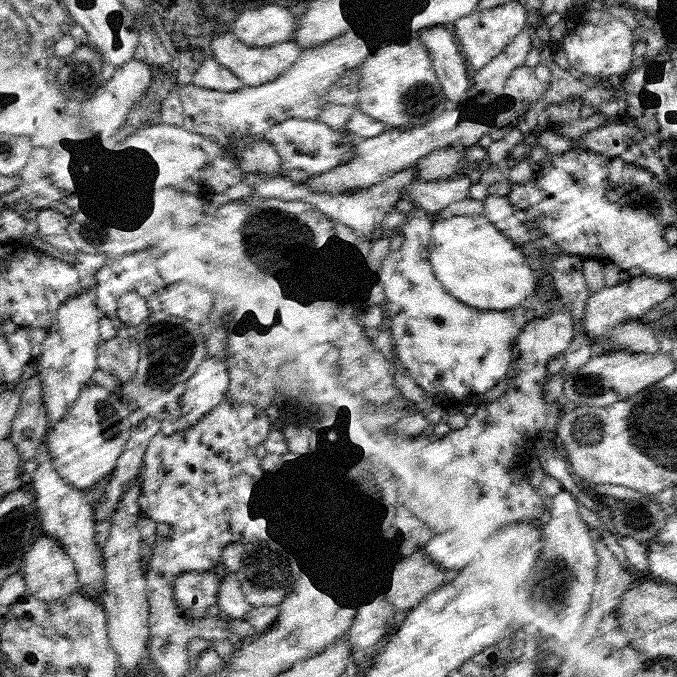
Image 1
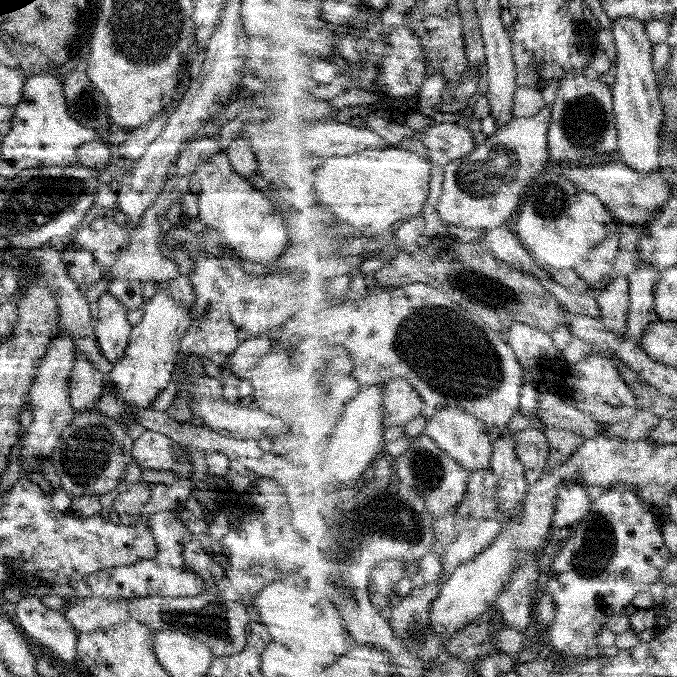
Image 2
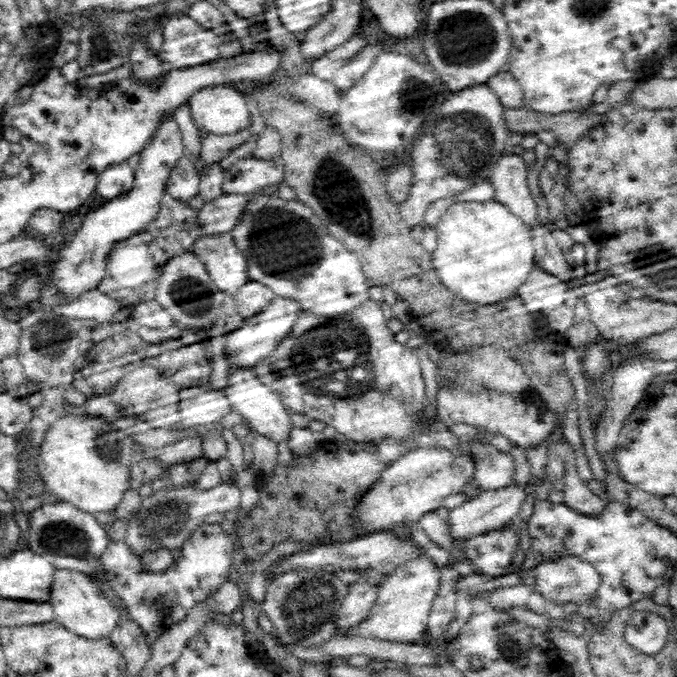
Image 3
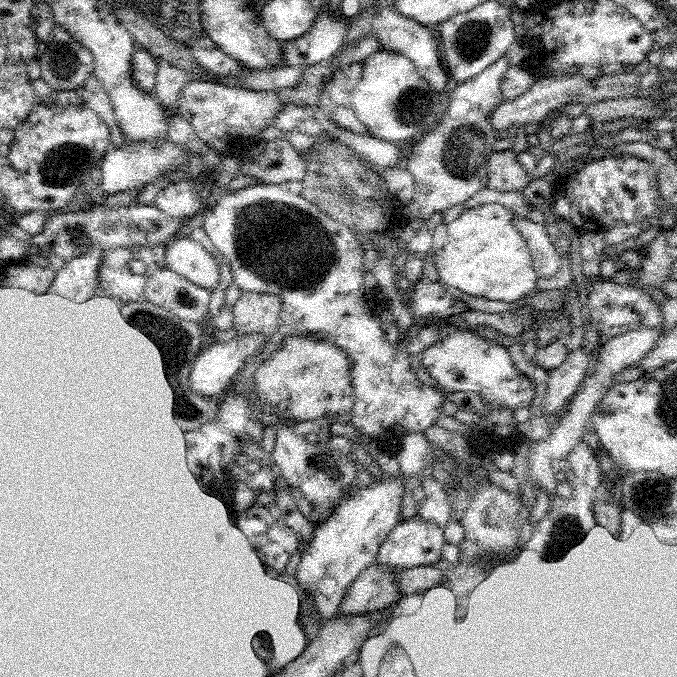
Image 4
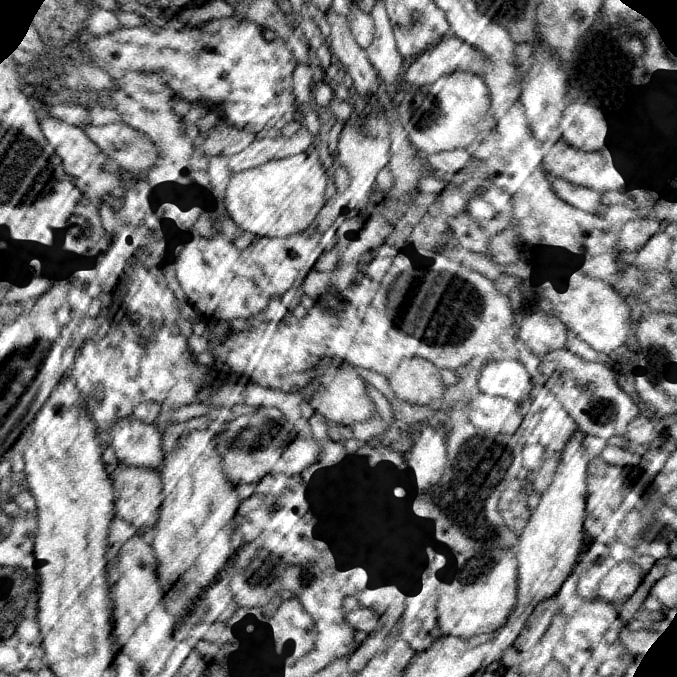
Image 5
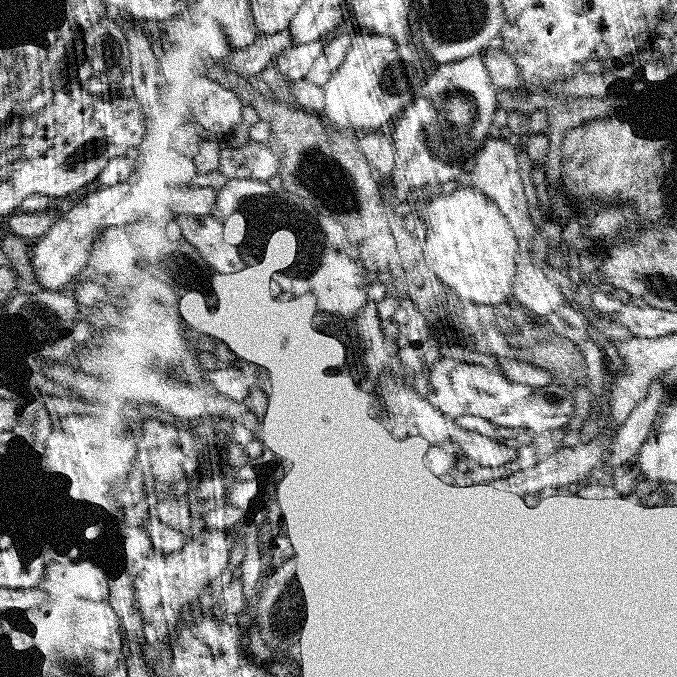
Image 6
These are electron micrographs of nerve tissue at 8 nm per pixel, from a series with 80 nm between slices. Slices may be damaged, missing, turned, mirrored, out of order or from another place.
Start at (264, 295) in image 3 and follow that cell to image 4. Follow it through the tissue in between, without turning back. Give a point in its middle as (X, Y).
(253, 312)

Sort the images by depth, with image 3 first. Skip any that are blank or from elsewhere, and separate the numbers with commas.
3, 6, 2, 4, 5, 1

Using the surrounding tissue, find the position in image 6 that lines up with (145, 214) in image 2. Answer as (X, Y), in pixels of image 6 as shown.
(527, 470)

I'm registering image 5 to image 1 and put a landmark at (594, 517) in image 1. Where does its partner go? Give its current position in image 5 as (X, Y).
(22, 296)

